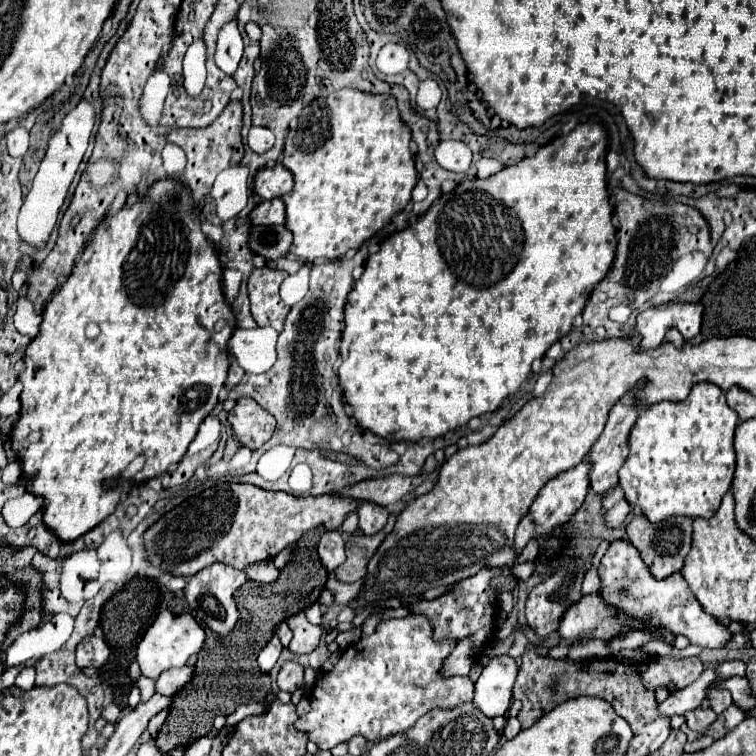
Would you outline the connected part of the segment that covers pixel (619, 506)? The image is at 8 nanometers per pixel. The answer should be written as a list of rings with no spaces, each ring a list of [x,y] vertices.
[[[621,499],[619,503],[615,503],[615,505],[607,511],[607,515],[605,515],[605,523],[607,523],[609,527],[619,527],[619,525],[625,521],[625,517],[629,515],[629,511],[631,511],[629,501]]]

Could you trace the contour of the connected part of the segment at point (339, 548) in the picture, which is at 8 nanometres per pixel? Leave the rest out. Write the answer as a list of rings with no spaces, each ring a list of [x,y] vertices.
[[[325,531],[319,541],[319,557],[327,571],[337,569],[345,561],[345,541],[339,531]]]

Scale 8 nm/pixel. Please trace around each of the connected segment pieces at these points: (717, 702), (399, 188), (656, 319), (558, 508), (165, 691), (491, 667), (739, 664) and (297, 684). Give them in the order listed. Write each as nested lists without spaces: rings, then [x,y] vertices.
[[[711,691],[709,693],[709,699],[711,699],[711,709],[715,713],[721,713],[723,709],[727,709],[733,703],[729,691]]]
[[[343,87],[327,97],[313,99],[295,127],[289,129],[283,151],[283,165],[293,173],[295,187],[283,197],[287,205],[285,227],[293,233],[291,253],[303,261],[331,261],[351,249],[359,249],[373,237],[395,213],[411,201],[411,191],[417,183],[415,155],[411,151],[411,131],[403,123],[397,99],[393,95],[373,95],[359,89]]]
[[[675,303],[651,307],[637,315],[633,337],[639,339],[639,349],[655,349],[665,341],[665,333],[677,327],[685,341],[693,339],[701,329],[699,303]]]
[[[581,461],[577,467],[573,469],[567,469],[563,473],[559,473],[559,477],[553,477],[545,489],[541,489],[541,493],[537,495],[537,499],[533,501],[531,505],[531,511],[527,517],[523,517],[521,525],[517,527],[517,535],[515,535],[515,549],[521,551],[525,547],[525,543],[533,537],[533,531],[537,537],[545,537],[545,533],[549,533],[551,529],[555,529],[557,525],[563,525],[567,523],[573,513],[581,507],[587,491],[589,491],[589,461]]]
[[[185,665],[179,669],[167,669],[155,679],[155,691],[161,695],[173,695],[177,689],[181,689],[181,685],[189,681],[191,675],[193,675],[191,665]]]
[[[509,655],[493,657],[475,683],[473,705],[489,719],[505,715],[511,703],[511,689],[517,677],[517,665]]]
[[[737,659],[721,663],[719,677],[729,677],[729,675],[745,675],[745,663],[743,661],[737,661]]]
[[[287,661],[281,667],[279,675],[277,675],[277,685],[279,685],[281,691],[289,691],[289,693],[301,689],[301,685],[303,685],[303,667],[297,661]]]

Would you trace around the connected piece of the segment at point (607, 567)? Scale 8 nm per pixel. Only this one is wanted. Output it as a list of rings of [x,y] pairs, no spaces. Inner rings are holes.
[[[619,539],[613,541],[601,559],[599,565],[599,579],[601,579],[601,599],[619,613],[627,613],[643,623],[653,623],[657,629],[667,629],[673,635],[685,635],[691,645],[699,647],[723,647],[723,643],[731,637],[729,629],[721,625],[713,615],[705,613],[699,601],[693,597],[687,581],[681,573],[673,573],[665,579],[655,579],[645,561],[641,559],[639,549],[633,543]],[[619,587],[627,587],[627,595],[619,597]]]

